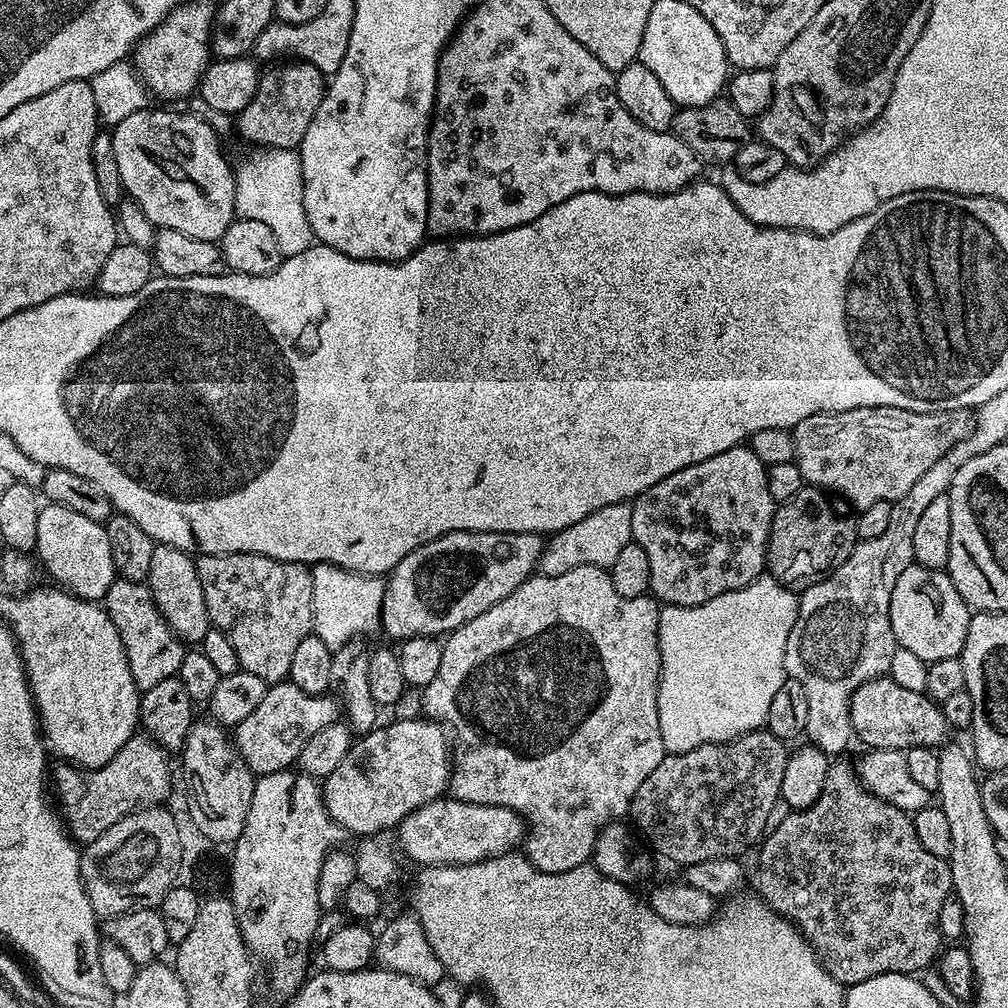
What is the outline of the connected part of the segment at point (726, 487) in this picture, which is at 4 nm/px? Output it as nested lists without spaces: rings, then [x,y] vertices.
[[[737,446],[726,450],[722,454],[714,454],[714,458],[706,458],[702,462],[694,462],[674,474],[670,478],[662,478],[662,482],[654,482],[650,490],[646,490],[631,501],[632,506],[632,538],[634,543],[646,550],[646,558],[650,558],[650,592],[661,605],[671,606],[673,609],[682,606],[698,606],[702,602],[710,602],[710,598],[718,598],[718,594],[726,594],[730,590],[744,588],[750,582],[754,582],[762,575],[766,568],[768,554],[768,535],[772,519],[776,513],[776,500],[770,498],[770,486],[768,485],[768,469],[758,454],[750,446]]]

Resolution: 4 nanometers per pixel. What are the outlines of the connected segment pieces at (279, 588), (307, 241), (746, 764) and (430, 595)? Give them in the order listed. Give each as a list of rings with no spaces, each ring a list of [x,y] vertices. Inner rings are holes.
[[[231,552],[230,554],[218,554],[217,556],[200,556],[196,560],[198,578],[202,578],[202,595],[206,598],[206,610],[212,620],[212,627],[222,630],[226,638],[230,638],[234,650],[238,654],[238,662],[243,671],[250,674],[258,674],[265,684],[271,686],[288,680],[290,661],[294,658],[294,649],[298,647],[298,642],[306,638],[312,632],[312,569],[306,564],[295,564],[294,562],[282,562],[269,556],[259,556],[253,552]]]
[[[291,148],[252,150],[252,153],[235,169],[236,216],[241,220],[257,220],[274,233],[281,257],[302,254],[312,247],[314,237],[310,218],[306,218],[304,183],[299,151]]]
[[[766,728],[747,732],[726,743],[703,744],[686,752],[667,753],[653,773],[638,786],[629,808],[631,823],[658,856],[680,866],[739,857],[767,831],[766,824],[780,800],[788,753],[785,741],[770,734]]]
[[[451,532],[418,546],[387,577],[380,611],[383,631],[388,631],[396,642],[403,642],[411,636],[440,638],[460,628],[470,618],[478,618],[482,610],[490,610],[490,606],[502,602],[506,594],[514,594],[522,582],[533,576],[545,543],[539,532]]]

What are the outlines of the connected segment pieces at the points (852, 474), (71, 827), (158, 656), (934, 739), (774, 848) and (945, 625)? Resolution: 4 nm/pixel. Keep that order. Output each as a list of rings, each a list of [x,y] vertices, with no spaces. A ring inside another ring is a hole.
[[[855,408],[845,412],[819,412],[810,418],[802,418],[802,422],[791,429],[796,451],[794,463],[800,467],[809,485],[829,493],[841,492],[853,504],[853,509],[859,510],[879,500],[902,498],[934,462],[941,460],[959,440],[966,439],[973,427],[973,417],[964,410],[911,412],[901,408]]]
[[[135,734],[114,754],[110,762],[106,762],[101,768],[83,768],[67,762],[57,763],[57,768],[55,765],[51,769],[50,784],[51,787],[52,784],[56,787],[54,800],[58,805],[59,815],[77,845],[83,846],[94,842],[94,838],[98,838],[103,832],[110,830],[110,826],[114,826],[114,822],[126,818],[137,808],[163,805],[164,799],[172,792],[172,768],[168,765],[168,757],[170,757],[169,753],[151,736]]]
[[[117,578],[110,590],[106,590],[102,607],[108,612],[110,621],[114,622],[114,627],[118,630],[122,646],[125,647],[130,674],[133,675],[141,693],[179,673],[186,645],[172,633],[172,627],[158,610],[147,583]]]
[[[879,676],[877,680],[867,680],[856,688],[852,695],[852,730],[867,746],[873,748],[931,748],[945,743],[944,735],[950,732],[940,704],[925,696],[923,692],[905,690],[892,677]]]
[[[836,758],[831,761],[828,765],[828,773],[826,774],[826,782],[822,786],[822,794],[816,801],[811,804],[808,808],[802,808],[799,810],[789,811],[787,814],[789,816],[784,816],[776,824],[776,829],[769,831],[767,835],[763,837],[762,843],[759,845],[760,857],[756,860],[756,888],[755,891],[758,893],[761,900],[764,903],[770,905],[774,911],[779,914],[779,916],[784,916],[788,920],[792,921],[793,924],[799,928],[801,934],[803,934],[806,939],[808,939],[808,945],[814,949],[816,956],[822,962],[822,966],[838,983],[845,986],[851,986],[857,984],[858,982],[866,982],[866,978],[874,978],[878,974],[886,974],[887,972],[906,972],[909,974],[920,974],[925,971],[928,967],[927,964],[937,959],[942,951],[942,937],[940,934],[940,927],[938,926],[938,913],[942,910],[942,902],[946,902],[948,896],[953,895],[952,890],[952,868],[949,866],[947,859],[943,856],[935,856],[930,854],[930,850],[925,850],[922,846],[922,842],[918,842],[918,834],[914,834],[914,822],[912,821],[912,816],[909,813],[898,810],[898,806],[890,806],[882,798],[878,798],[874,793],[868,791],[860,782],[859,776],[856,774],[855,767],[850,763],[847,764],[846,761],[840,760],[844,758]]]
[[[915,562],[902,570],[890,598],[890,626],[897,645],[926,662],[959,656],[966,642],[969,615],[968,603],[958,594],[947,571],[923,568]]]

